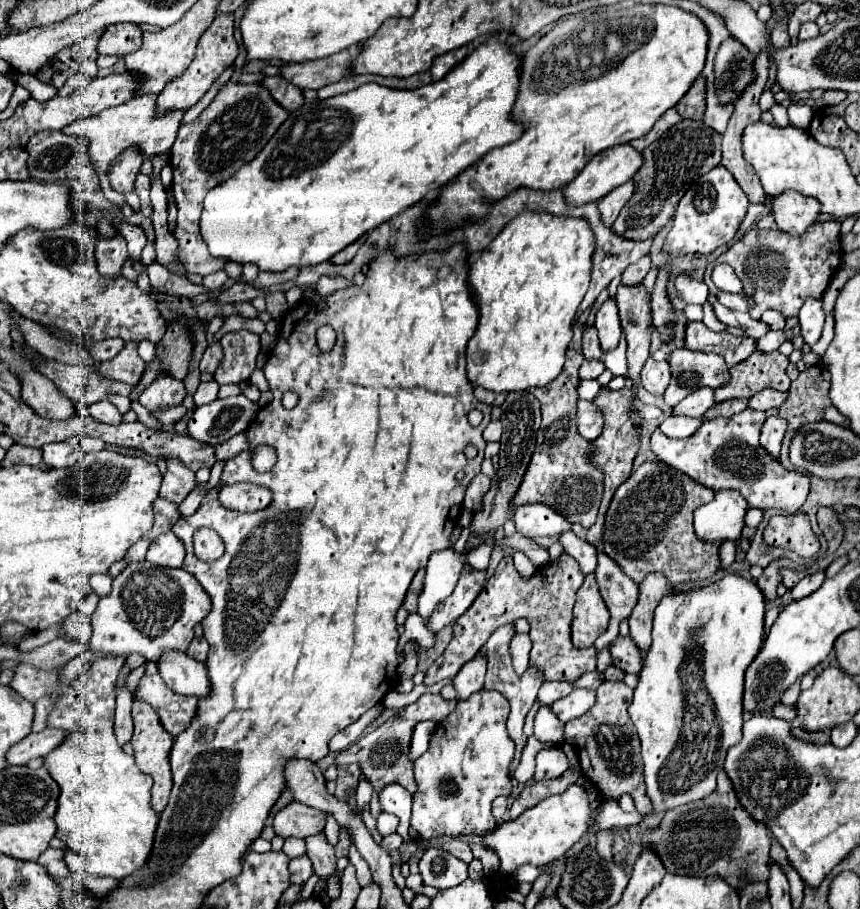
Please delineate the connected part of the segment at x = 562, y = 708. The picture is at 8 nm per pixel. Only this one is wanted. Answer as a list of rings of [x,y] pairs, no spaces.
[[[577,688],[573,690],[567,698],[561,698],[557,700],[551,710],[555,712],[555,716],[561,720],[561,722],[569,722],[577,716],[583,716],[587,712],[587,708],[591,708],[595,704],[595,690],[583,690],[583,688]]]

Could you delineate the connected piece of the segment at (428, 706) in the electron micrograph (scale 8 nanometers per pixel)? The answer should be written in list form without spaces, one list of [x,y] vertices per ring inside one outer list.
[[[423,694],[415,704],[405,706],[401,712],[391,716],[383,726],[379,726],[377,730],[373,730],[371,734],[363,736],[363,738],[359,738],[353,746],[349,746],[347,750],[337,754],[337,764],[357,764],[361,768],[365,780],[369,780],[373,784],[373,800],[371,800],[371,814],[373,816],[379,816],[383,812],[377,798],[379,798],[379,792],[387,784],[397,782],[403,788],[407,788],[411,794],[415,792],[413,762],[407,756],[415,724],[423,722],[423,720],[439,722],[439,720],[443,720],[443,716],[449,716],[455,710],[455,704],[457,704],[457,700],[443,700],[439,694]]]

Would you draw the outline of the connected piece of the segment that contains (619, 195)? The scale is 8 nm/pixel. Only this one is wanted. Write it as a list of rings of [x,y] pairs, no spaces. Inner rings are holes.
[[[629,180],[627,184],[615,188],[613,192],[609,192],[605,198],[601,198],[601,200],[597,202],[599,212],[601,212],[601,222],[603,222],[607,228],[611,228],[613,222],[617,220],[621,208],[625,206],[625,202],[627,202],[629,196],[631,196],[631,190],[635,190],[635,188],[633,188],[633,180]]]

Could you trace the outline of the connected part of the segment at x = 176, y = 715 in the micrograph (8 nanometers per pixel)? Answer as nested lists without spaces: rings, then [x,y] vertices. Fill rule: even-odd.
[[[159,674],[155,676],[143,676],[135,688],[135,698],[151,704],[155,712],[159,714],[159,720],[163,728],[177,736],[179,732],[187,730],[197,708],[195,696],[181,696],[177,692],[171,692]]]

